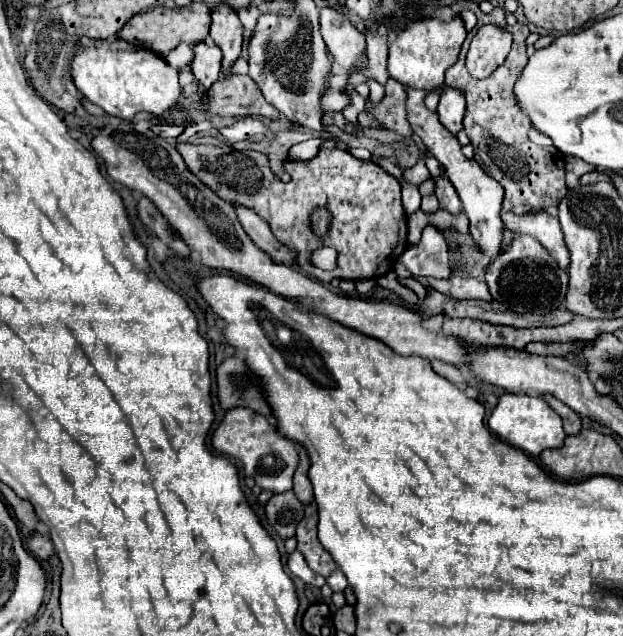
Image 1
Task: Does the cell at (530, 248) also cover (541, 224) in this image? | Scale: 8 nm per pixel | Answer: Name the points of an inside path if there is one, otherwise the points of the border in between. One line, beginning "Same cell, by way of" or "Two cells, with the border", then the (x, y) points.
Two cells, with the border (517, 235), (528, 234), (537, 239), (556, 260), (556, 263), (567, 272)

